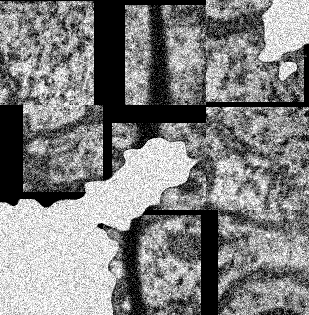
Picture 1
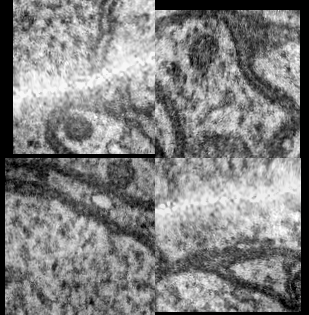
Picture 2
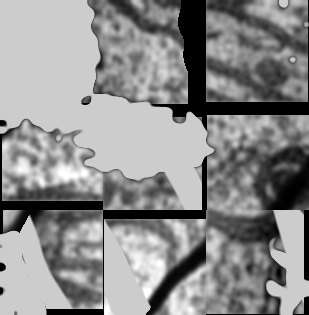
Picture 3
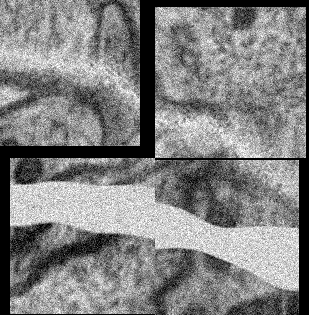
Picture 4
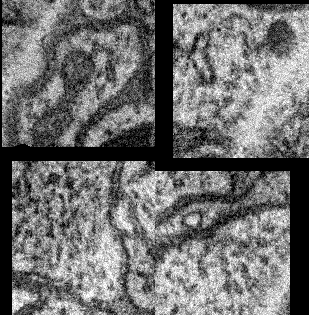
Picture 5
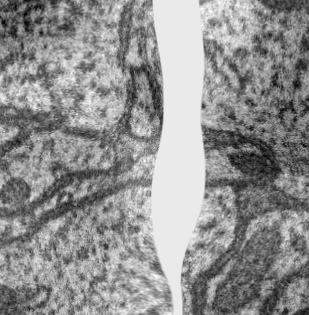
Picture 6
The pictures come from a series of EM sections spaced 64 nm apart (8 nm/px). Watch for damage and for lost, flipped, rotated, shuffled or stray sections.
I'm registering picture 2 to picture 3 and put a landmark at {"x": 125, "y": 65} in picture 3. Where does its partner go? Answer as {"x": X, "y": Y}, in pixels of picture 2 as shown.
{"x": 91, "y": 267}

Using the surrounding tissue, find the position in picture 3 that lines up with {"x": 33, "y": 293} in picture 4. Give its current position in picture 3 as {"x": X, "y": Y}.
{"x": 131, "y": 27}

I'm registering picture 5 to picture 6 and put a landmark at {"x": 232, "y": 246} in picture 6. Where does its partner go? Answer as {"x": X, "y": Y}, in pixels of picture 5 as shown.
{"x": 49, "y": 70}

